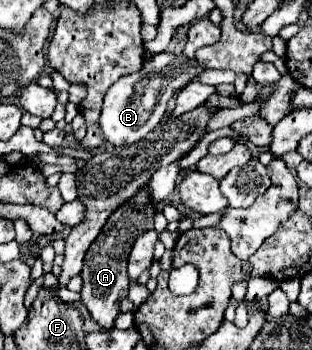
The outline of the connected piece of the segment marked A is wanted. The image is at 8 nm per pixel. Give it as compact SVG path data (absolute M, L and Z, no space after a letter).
M144 187L138 195L134 195L134 199L130 199L128 203L124 203L122 207L118 207L118 211L114 211L114 215L108 219L106 227L102 229L102 235L98 235L98 239L92 243L90 251L86 253L84 259L84 267L82 267L82 303L88 307L92 319L104 327L104 329L112 329L114 321L120 313L120 301L124 297L128 297L128 273L126 273L126 261L128 255L132 251L134 239L138 239L138 235L142 235L142 231L148 231L150 227L154 227L154 213L156 207L148 201L148 189Z

